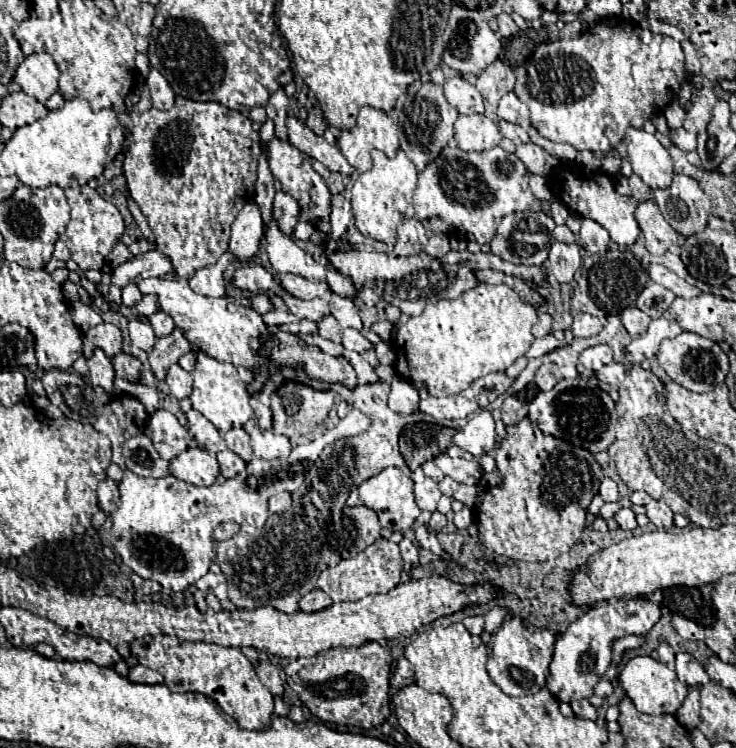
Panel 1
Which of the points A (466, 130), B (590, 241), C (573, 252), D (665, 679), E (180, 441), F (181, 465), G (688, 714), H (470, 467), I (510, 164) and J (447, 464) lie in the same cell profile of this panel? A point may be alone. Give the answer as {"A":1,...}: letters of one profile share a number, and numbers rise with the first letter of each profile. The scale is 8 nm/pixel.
{"A":1,"B":2,"C":3,"D":4,"E":5,"F":6,"G":7,"H":8,"I":9,"J":8}

